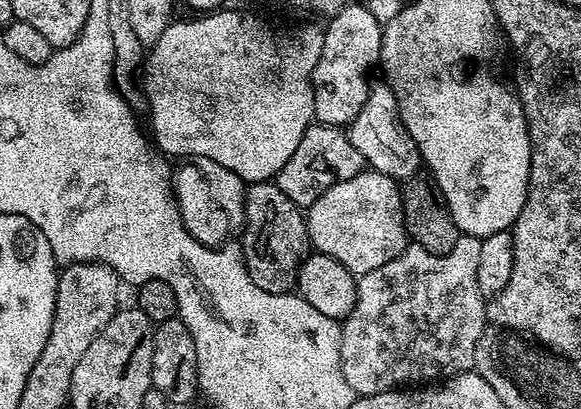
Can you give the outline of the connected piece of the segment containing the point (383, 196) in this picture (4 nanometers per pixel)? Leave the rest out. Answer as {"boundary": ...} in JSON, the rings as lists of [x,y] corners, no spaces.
{"boundary":[[[372,170],[363,171],[355,178],[349,178],[347,182],[339,182],[335,186],[331,186],[307,210],[312,247],[320,255],[329,256],[335,262],[342,264],[348,272],[358,278],[366,276],[369,272],[378,272],[407,246],[401,193],[402,189],[399,187],[398,181]]]}

